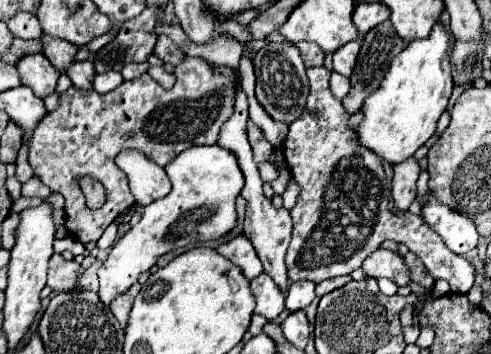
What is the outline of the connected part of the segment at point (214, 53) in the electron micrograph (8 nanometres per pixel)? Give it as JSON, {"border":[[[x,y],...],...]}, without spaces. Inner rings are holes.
{"border":[[[160,23],[156,27],[156,33],[166,33],[186,55],[192,55],[192,57],[202,57],[208,62],[228,65],[238,70],[239,62],[242,57],[243,44],[238,42],[232,37],[219,36],[213,42],[208,45],[194,45],[186,35],[184,31],[176,31],[176,27],[166,27],[164,23]]]}

